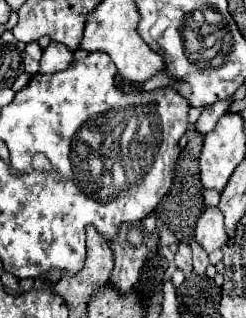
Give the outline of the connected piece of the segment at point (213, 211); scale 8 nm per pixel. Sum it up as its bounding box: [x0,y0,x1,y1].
[195,207,227,253]

